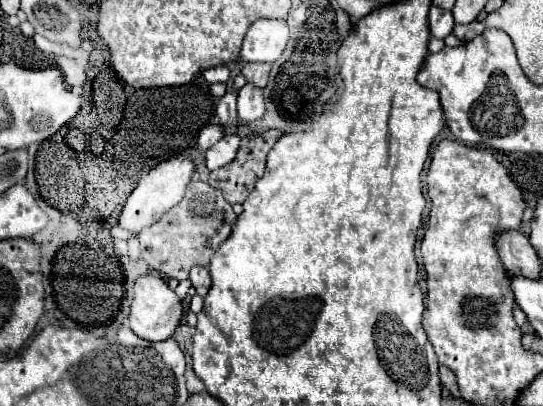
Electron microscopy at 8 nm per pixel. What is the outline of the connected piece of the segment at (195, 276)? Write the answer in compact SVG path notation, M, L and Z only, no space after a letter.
M194 266L190 270L190 282L192 282L192 286L196 288L196 292L200 296L206 296L206 292L210 290L210 274L208 274L208 268Z

